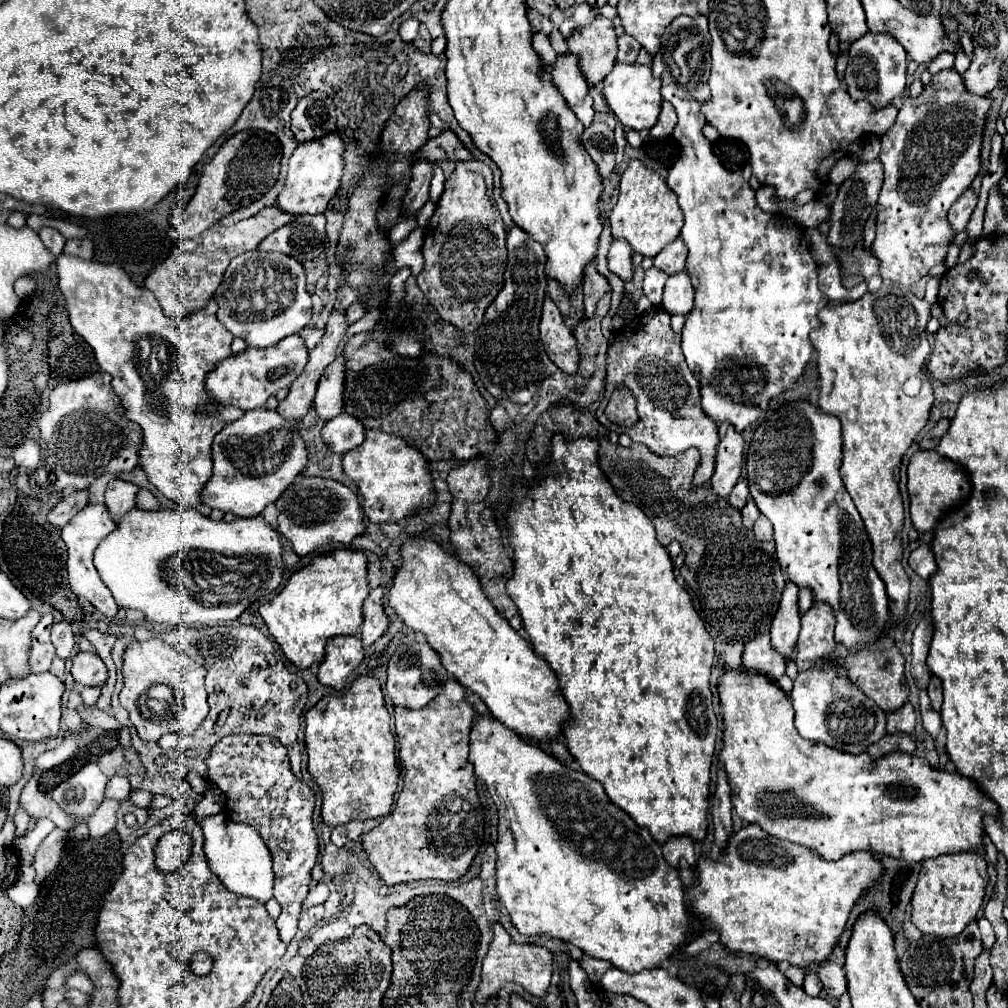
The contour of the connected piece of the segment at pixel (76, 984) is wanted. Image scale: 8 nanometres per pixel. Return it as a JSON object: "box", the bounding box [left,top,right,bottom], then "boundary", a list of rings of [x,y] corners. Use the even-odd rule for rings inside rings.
{"box":[66,972,94,994],"boundary":[[[84,972],[72,974],[72,976],[66,980],[66,986],[68,986],[68,988],[76,988],[76,990],[86,992],[86,994],[94,992],[94,984],[90,984],[90,978],[88,978]]]}

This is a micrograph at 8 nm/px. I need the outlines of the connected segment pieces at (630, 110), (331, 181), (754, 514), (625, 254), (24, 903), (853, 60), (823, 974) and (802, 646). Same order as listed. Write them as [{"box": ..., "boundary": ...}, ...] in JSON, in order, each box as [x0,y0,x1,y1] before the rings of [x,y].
[{"box":[604,64,660,130],"boundary":[[[616,64],[604,80],[604,98],[610,110],[620,118],[620,122],[632,130],[650,130],[660,116],[660,80],[654,78],[650,66],[642,64]]]},{"box":[278,132,344,214],"boundary":[[[330,132],[318,140],[300,144],[290,156],[286,186],[278,196],[278,206],[290,214],[324,214],[328,202],[336,196],[344,172],[344,138],[340,132]]]},{"box":[740,498,760,528],"boundary":[[[752,498],[746,502],[746,506],[740,510],[740,514],[742,514],[742,520],[744,520],[746,528],[752,528],[754,522],[758,520],[758,516],[760,516],[760,512],[758,512],[758,508],[756,508],[756,504],[754,504]]]},{"box":[608,240,634,282],"boundary":[[[612,240],[610,250],[608,250],[608,270],[622,278],[622,282],[630,282],[634,276],[634,266],[632,266],[632,256],[634,250],[626,240]]]},{"box":[8,882,38,908],"boundary":[[[16,882],[10,890],[8,890],[8,898],[18,904],[20,908],[28,908],[38,896],[38,884],[36,882]]]},{"box":[844,32,908,108],"boundary":[[[868,32],[862,38],[858,38],[856,42],[852,42],[844,80],[850,88],[850,92],[856,94],[856,98],[868,96],[868,100],[872,104],[876,104],[876,108],[884,108],[894,98],[902,96],[902,92],[906,88],[906,66],[908,66],[906,50],[902,48],[902,44],[898,44],[898,40],[894,40],[894,36]]]},{"box":[816,962,846,998],"boundary":[[[824,962],[822,966],[818,966],[816,970],[818,978],[824,984],[824,990],[828,996],[832,998],[842,998],[842,994],[846,992],[846,976],[844,976],[844,968],[836,966],[834,962]]]},{"box":[798,604,834,670],"boundary":[[[812,604],[812,608],[802,614],[802,628],[798,636],[798,670],[812,668],[820,658],[834,654],[834,612],[830,604]]]}]

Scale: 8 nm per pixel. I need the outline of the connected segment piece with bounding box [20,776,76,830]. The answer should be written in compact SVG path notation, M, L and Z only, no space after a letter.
M32 776L30 780L28 780L28 784L24 786L24 790L22 790L22 794L20 794L20 806L30 814L30 816L34 816L34 818L50 818L58 828L62 828L62 830L70 830L70 828L74 828L76 824L52 802L52 798L50 796L46 796L46 794L42 794L40 790L38 790L38 778L36 776Z

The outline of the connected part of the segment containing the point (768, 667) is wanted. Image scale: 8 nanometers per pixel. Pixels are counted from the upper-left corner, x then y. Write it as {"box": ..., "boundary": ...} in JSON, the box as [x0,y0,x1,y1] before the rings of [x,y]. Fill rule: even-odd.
{"box":[742,632,786,680],"boundary":[[[764,632],[764,636],[758,636],[746,644],[742,654],[742,668],[756,670],[776,680],[784,674],[786,660],[782,660],[782,656],[778,656],[778,652],[772,650],[770,634]]]}

